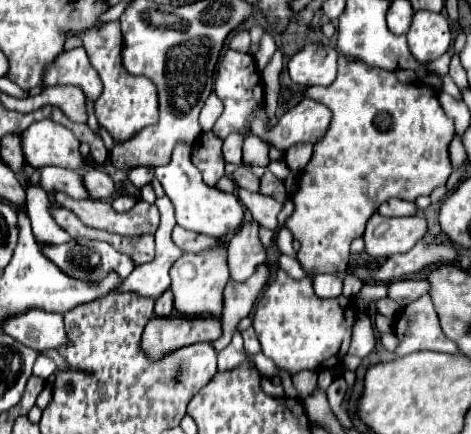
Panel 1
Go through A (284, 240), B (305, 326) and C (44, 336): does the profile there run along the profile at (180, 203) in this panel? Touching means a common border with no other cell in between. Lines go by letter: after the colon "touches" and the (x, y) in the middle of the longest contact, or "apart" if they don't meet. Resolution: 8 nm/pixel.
A: apart
B: apart
C: apart

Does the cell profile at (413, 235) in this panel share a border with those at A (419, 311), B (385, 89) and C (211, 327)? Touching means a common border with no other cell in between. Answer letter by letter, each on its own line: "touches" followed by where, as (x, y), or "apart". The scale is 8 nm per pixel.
A: apart
B: touches (366, 223)
C: apart

